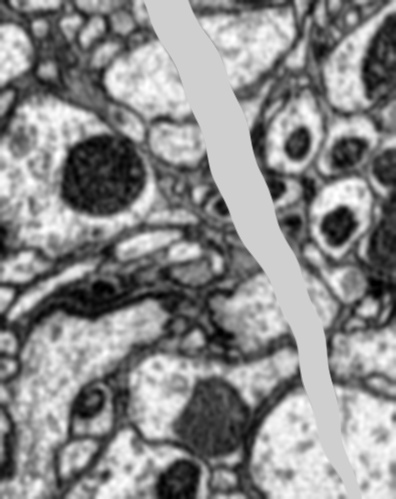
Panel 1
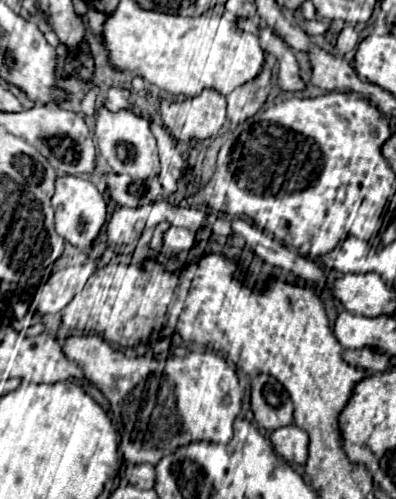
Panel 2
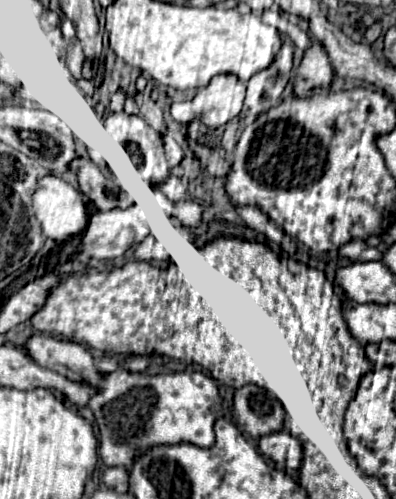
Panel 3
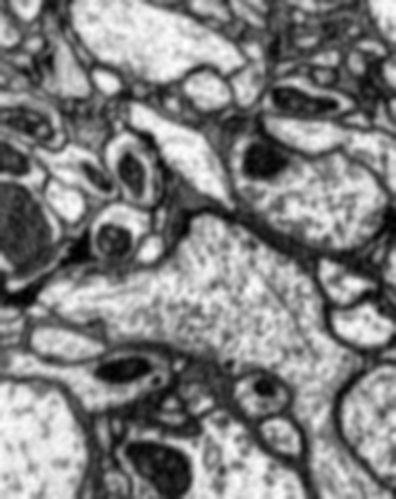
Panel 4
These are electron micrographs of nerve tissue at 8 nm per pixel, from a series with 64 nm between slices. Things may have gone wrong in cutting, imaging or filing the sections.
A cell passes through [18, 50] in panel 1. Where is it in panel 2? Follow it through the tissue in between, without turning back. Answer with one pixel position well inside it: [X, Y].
[383, 61]

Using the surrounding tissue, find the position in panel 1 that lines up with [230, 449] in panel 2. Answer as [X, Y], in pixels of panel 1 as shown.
[147, 444]

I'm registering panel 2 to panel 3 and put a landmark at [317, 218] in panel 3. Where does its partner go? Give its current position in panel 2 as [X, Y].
[310, 221]

